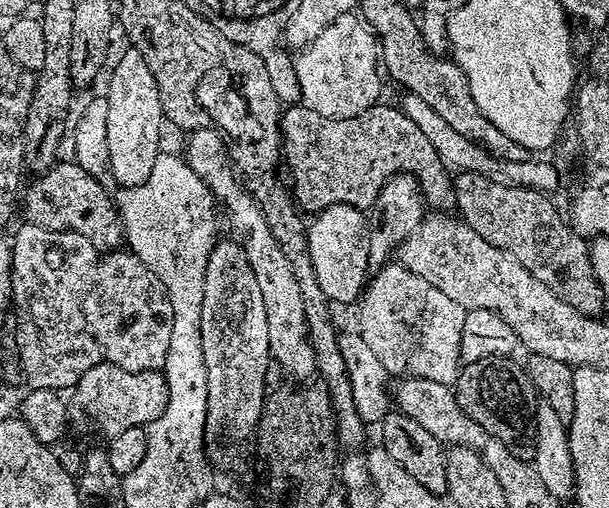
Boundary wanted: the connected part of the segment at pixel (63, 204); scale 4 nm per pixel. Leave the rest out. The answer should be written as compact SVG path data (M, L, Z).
M56 162L47 171L38 173L34 179L28 186L27 193L21 196L22 219L26 223L54 232L76 232L89 238L89 242L93 242L93 246L100 250L115 250L120 247L124 234L119 211L92 173L86 172L76 162Z

